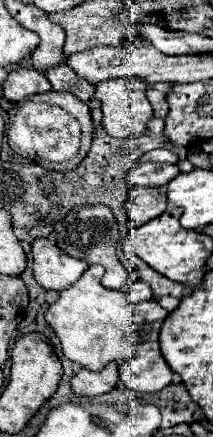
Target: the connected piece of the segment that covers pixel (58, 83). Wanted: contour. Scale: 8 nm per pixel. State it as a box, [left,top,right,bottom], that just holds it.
[44,64,100,108]

